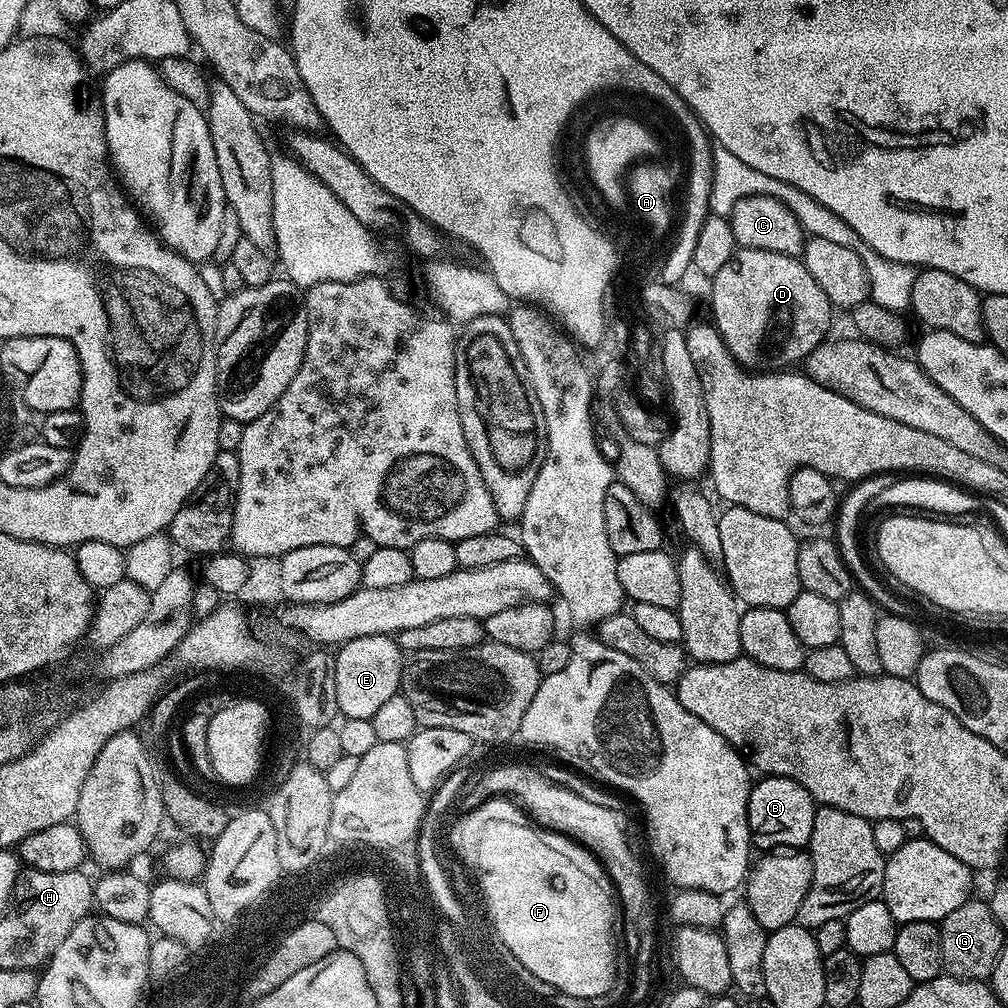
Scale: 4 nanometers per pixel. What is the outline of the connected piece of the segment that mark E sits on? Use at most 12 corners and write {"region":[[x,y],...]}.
{"region":[[392,636],[339,645],[341,717],[371,720],[400,692]]}

